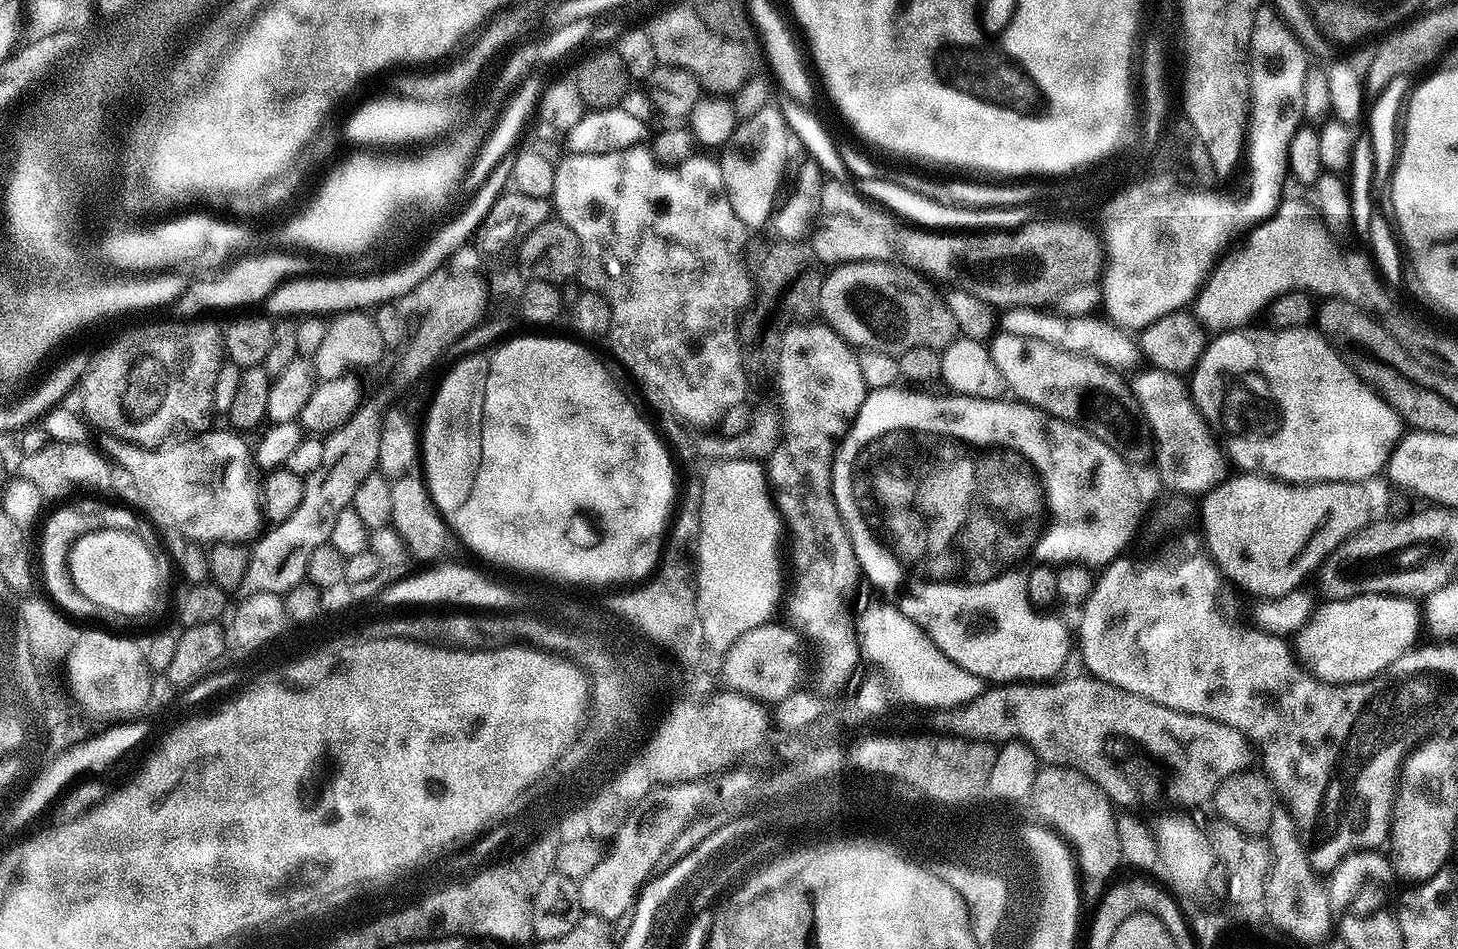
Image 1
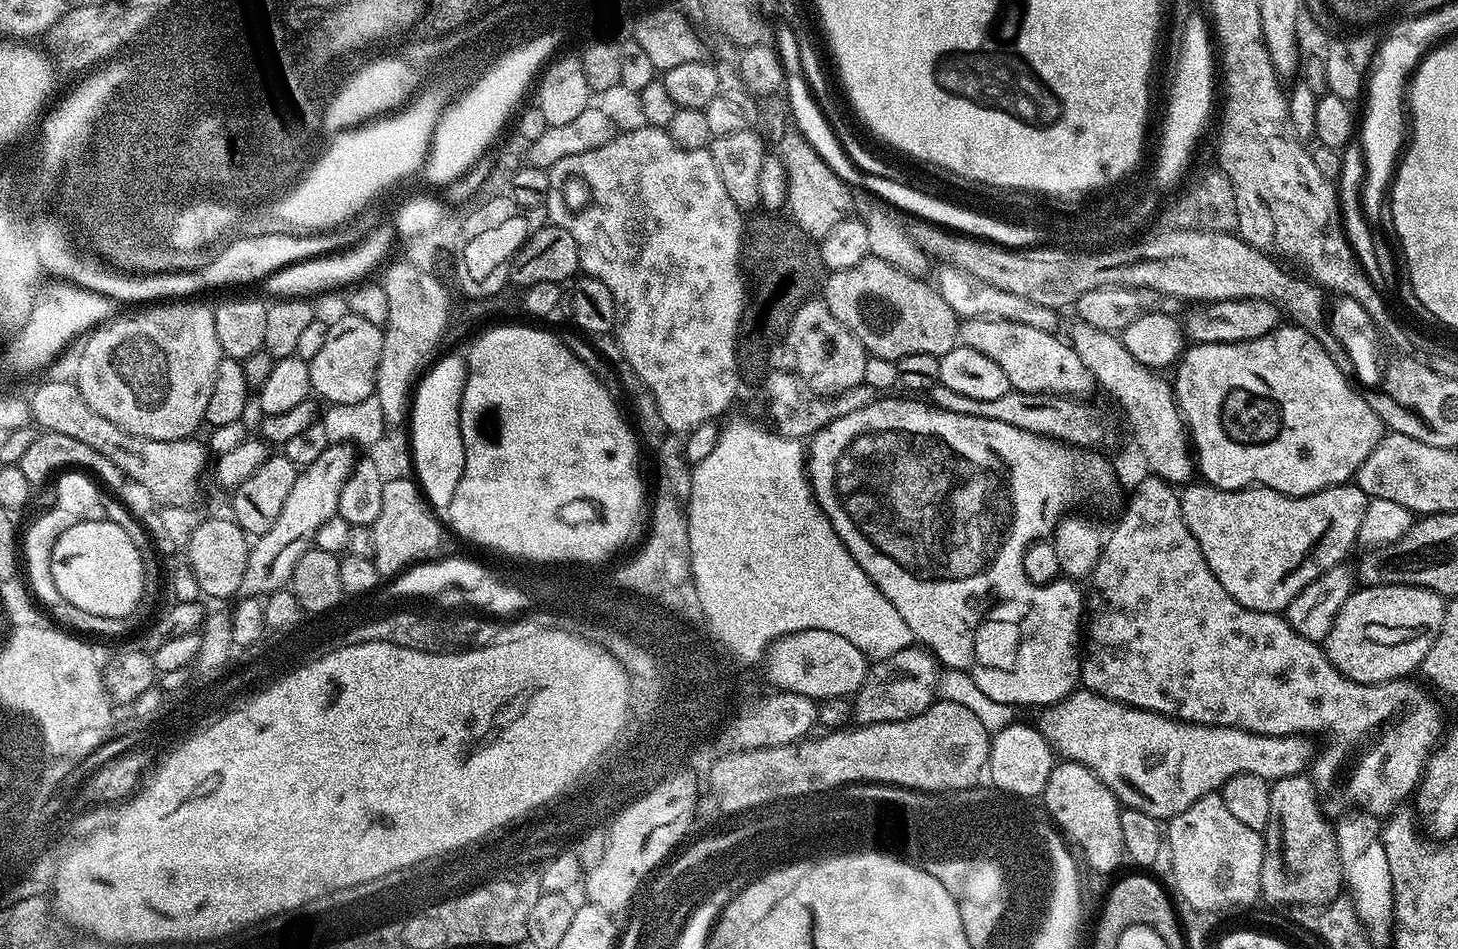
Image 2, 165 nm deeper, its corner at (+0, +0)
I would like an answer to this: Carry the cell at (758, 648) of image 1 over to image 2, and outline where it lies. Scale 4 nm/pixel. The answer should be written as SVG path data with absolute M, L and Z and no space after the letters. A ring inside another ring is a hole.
M802 630L786 636L775 645L771 656L771 683L817 702L834 699L835 696L855 697L870 675L869 657L858 650L854 642L842 638L842 634L830 634L830 630Z

